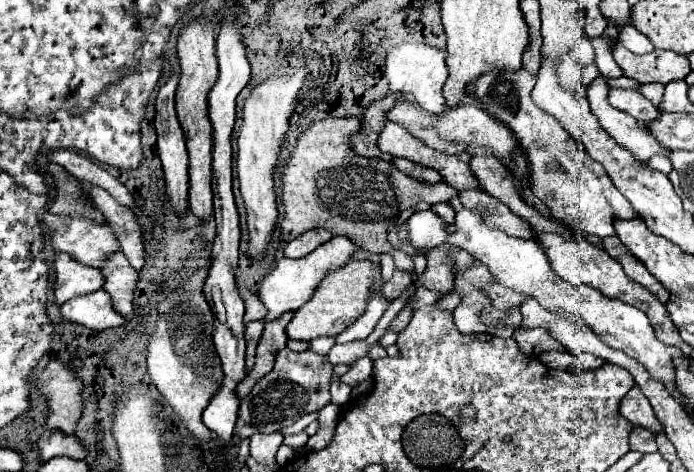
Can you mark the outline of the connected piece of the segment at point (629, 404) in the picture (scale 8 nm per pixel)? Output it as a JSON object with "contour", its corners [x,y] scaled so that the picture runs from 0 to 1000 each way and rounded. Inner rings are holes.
{"contour":[[[915,818],[912,826],[903,831],[903,839],[898,843],[895,852],[895,873],[903,890],[909,890],[912,903],[921,903],[927,911],[935,911],[941,915],[944,924],[955,915],[955,903],[952,894],[947,890],[935,847],[929,847],[929,835]]]}

